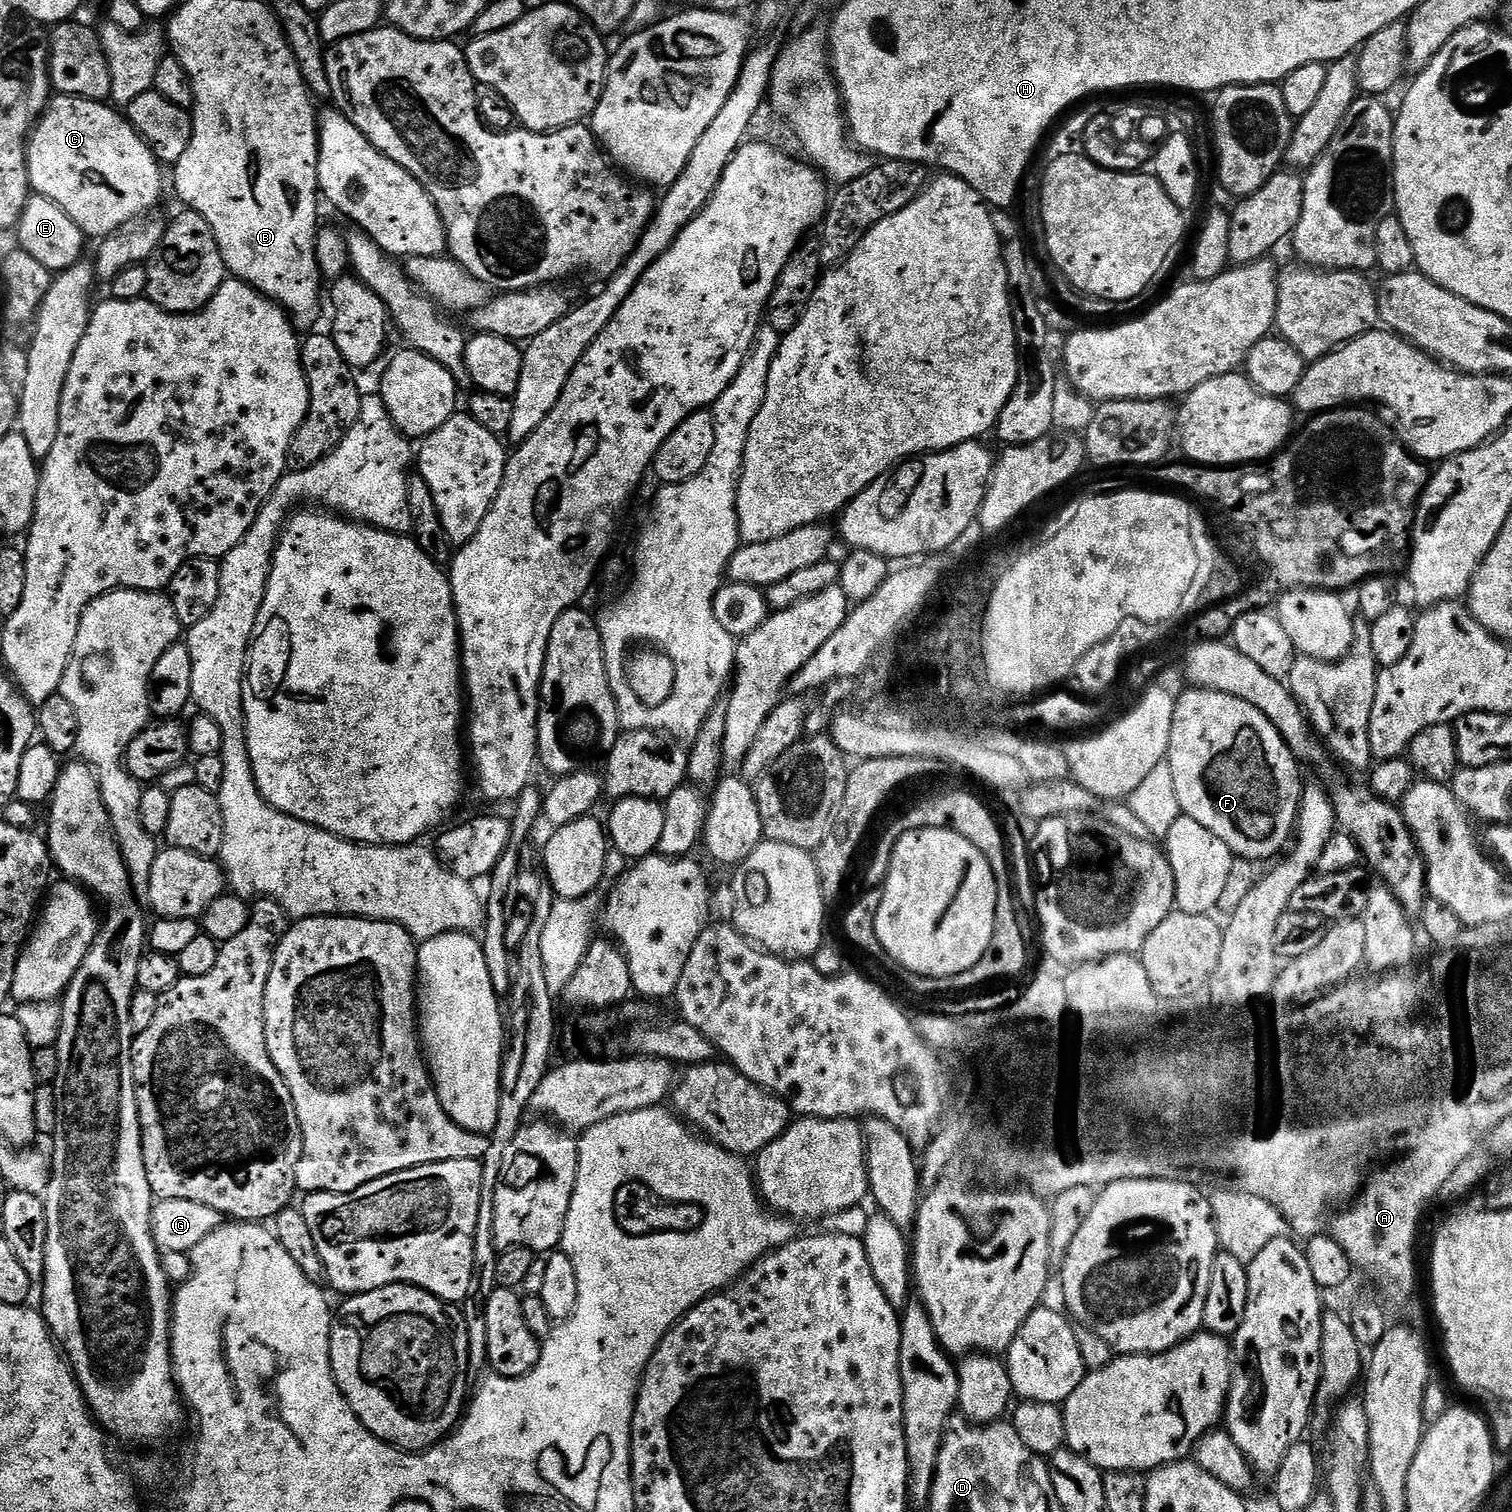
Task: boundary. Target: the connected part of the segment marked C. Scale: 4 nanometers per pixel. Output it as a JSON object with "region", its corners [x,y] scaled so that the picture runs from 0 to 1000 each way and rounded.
{"region":[[[37,62],[32,65],[29,76],[24,80],[19,91],[19,120],[21,126],[38,134],[38,136],[41,136],[41,139],[52,147],[58,157],[73,156],[93,143],[99,142],[108,127],[109,112],[87,81],[76,73],[79,74],[71,67]]]}

